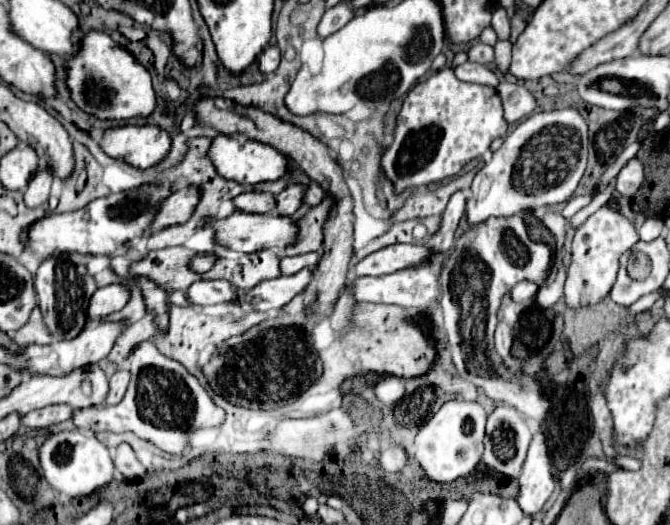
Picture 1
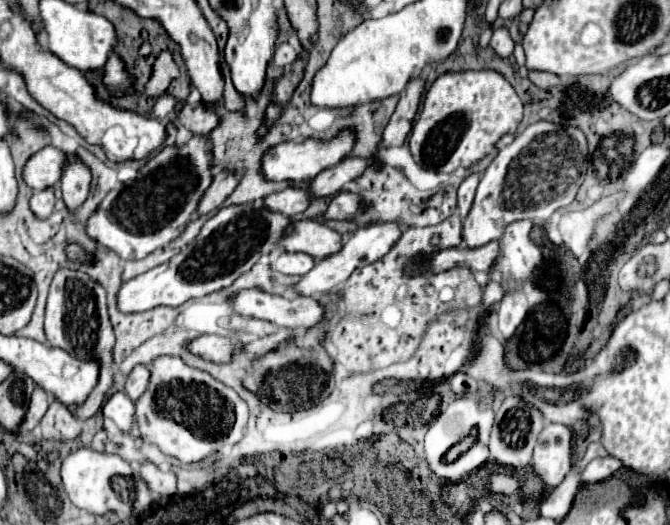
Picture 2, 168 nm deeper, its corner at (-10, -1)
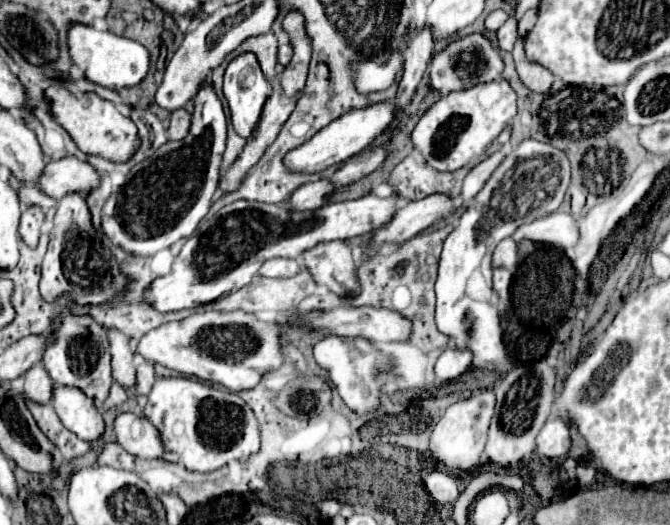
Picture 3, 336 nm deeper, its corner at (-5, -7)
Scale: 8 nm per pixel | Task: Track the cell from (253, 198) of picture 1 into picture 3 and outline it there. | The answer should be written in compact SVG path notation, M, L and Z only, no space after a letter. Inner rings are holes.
M321 179L315 183L305 183L299 189L291 193L291 197L285 201L285 207L289 211L309 211L309 209L319 209L325 205L325 197L333 191L335 187L331 185L329 179Z

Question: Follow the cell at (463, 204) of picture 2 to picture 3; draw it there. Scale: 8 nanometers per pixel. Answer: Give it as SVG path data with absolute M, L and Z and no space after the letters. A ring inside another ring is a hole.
M497 151L497 153L489 155L485 161L481 161L479 165L475 165L475 167L467 173L467 177L465 177L465 181L463 181L463 189L461 189L461 197L463 197L465 203L471 201L471 199L481 191L481 185L485 185L485 181L491 177L493 169L497 169L497 165L503 161L503 157L505 157L505 155L503 155L501 151Z

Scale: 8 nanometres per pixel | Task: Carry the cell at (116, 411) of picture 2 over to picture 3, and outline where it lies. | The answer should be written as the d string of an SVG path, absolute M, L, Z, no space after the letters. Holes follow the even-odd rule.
M121 413L115 417L113 431L117 435L117 443L131 455L139 455L145 459L163 455L159 431L145 417Z

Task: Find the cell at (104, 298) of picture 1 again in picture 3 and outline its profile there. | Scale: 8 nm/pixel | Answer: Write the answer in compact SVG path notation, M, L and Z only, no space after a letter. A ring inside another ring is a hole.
M365 195L353 201L327 203L315 211L287 211L277 205L257 201L235 201L219 209L213 217L205 219L199 229L187 239L179 257L173 263L173 271L157 277L143 291L143 301L161 313L191 309L211 303L223 295L229 295L247 285L259 267L273 257L299 257L305 249L321 241L367 235L373 229L391 221L395 213L395 195L381 199Z

